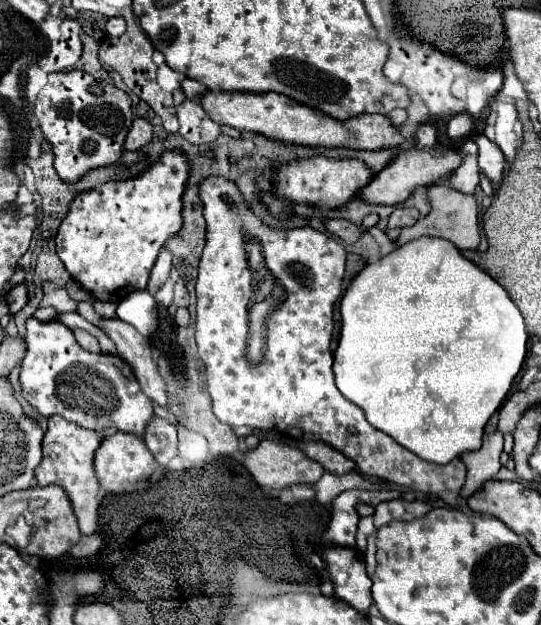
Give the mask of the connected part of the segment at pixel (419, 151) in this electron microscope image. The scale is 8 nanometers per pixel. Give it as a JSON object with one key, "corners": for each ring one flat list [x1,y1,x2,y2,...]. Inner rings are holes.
{"corners":[[429,123,419,125,419,129,413,135,413,149,399,153,387,167,383,167,369,185,365,185,363,189,359,189,359,199,365,203,373,203,373,205,399,205,403,203,415,187,419,185,431,185,435,181,439,181,441,177,451,175,451,171,459,165,459,159,455,159,455,153,449,153,449,157,443,157,439,151,433,149,433,145,437,143,437,129]]}

